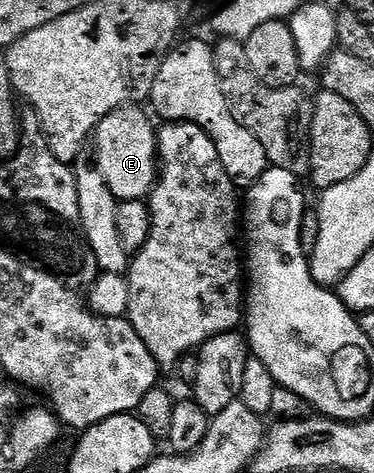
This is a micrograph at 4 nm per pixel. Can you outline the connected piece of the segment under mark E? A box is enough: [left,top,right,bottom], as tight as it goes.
[95,105,159,201]

